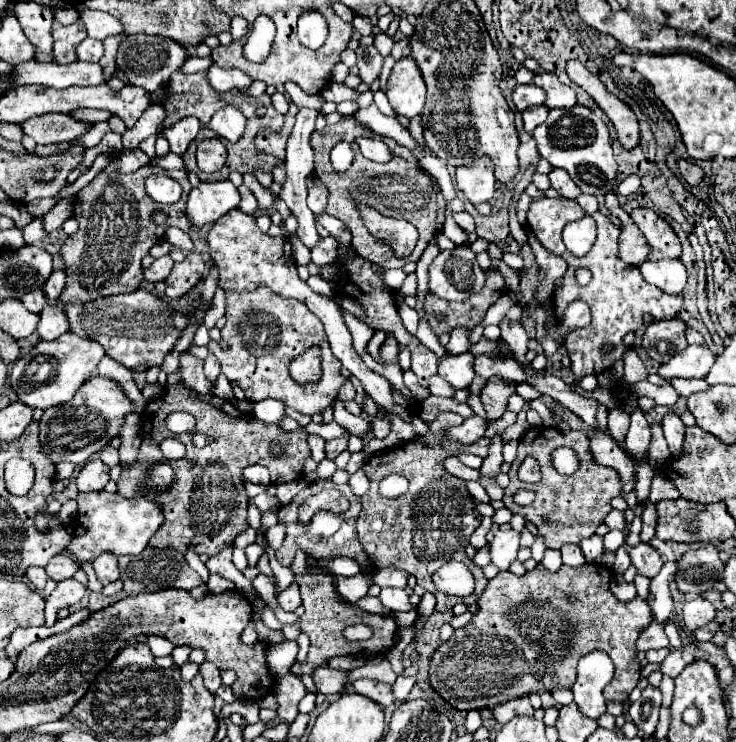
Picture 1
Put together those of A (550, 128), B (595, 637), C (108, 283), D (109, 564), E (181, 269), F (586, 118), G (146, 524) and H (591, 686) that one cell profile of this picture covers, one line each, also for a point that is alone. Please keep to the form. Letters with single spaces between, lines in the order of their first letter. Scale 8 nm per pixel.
A F
B
C
D
E
G
H

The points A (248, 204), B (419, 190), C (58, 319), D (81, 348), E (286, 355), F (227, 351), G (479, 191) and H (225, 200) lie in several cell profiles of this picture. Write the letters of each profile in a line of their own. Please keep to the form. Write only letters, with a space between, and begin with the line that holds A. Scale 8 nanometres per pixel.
A
B
C
D
E F
G
H

